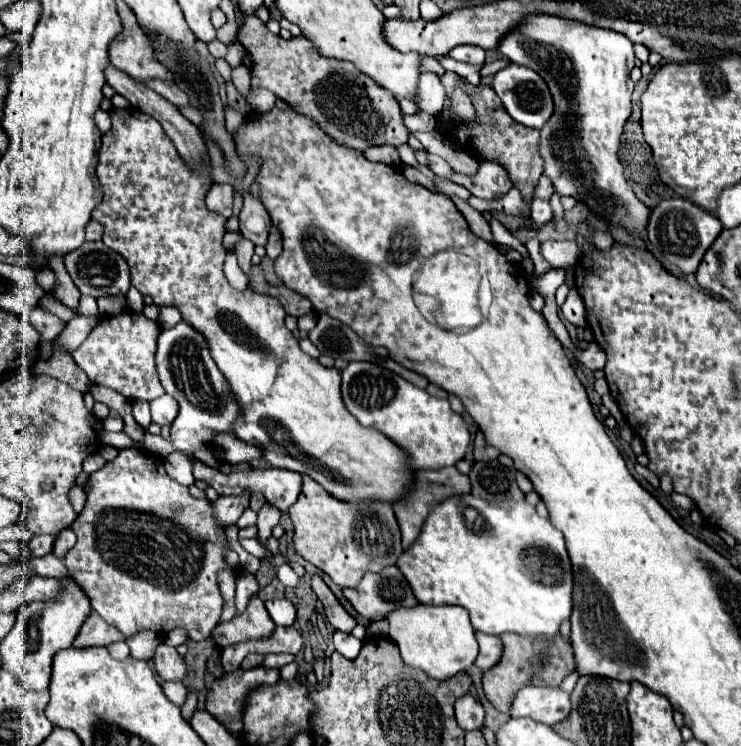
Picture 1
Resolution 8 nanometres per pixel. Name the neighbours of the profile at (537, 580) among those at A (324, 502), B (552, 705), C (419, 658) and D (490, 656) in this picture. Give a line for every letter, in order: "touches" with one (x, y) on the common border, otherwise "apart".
A: touches (398, 557)
B: apart
C: touches (453, 604)
D: touches (486, 633)

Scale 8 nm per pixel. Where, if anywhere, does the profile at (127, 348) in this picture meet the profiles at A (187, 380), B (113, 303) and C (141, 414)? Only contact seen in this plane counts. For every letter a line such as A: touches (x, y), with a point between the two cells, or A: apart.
A: touches (156, 365)
B: touches (115, 314)
C: touches (141, 399)

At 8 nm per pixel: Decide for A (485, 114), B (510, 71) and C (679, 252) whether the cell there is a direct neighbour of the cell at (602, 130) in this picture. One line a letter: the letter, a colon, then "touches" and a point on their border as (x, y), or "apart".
A: touches (540, 153)
B: touches (544, 82)
C: touches (648, 219)

